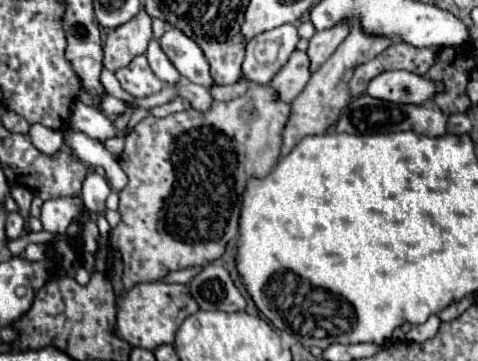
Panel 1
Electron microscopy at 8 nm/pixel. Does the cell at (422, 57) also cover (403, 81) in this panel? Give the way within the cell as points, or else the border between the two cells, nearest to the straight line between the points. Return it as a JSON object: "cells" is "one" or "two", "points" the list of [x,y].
{"cells":"two","points":[[366,93],[369,82],[375,76],[389,70],[403,69],[415,74],[425,75]]}

